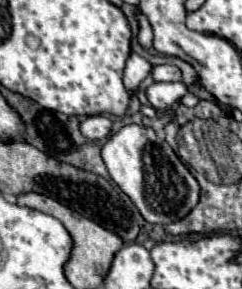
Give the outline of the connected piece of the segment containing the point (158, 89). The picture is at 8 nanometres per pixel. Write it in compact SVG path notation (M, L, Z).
M156 82L146 90L146 96L154 108L168 108L188 92L184 82Z

